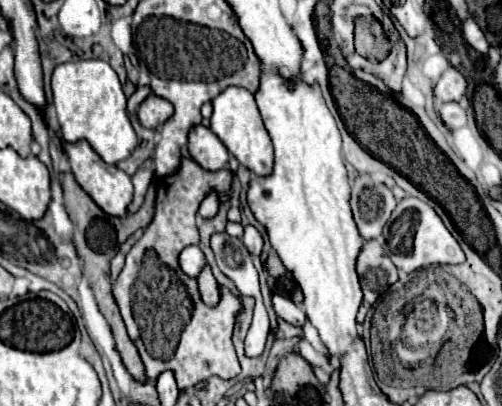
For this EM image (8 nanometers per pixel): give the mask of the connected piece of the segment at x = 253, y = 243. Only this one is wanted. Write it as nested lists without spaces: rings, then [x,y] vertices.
[[[248,225],[248,227],[244,227],[244,245],[248,247],[248,251],[252,253],[252,255],[260,255],[262,253],[262,247],[264,247],[264,239],[262,239],[262,235],[258,233],[258,229],[254,227],[254,225]]]

